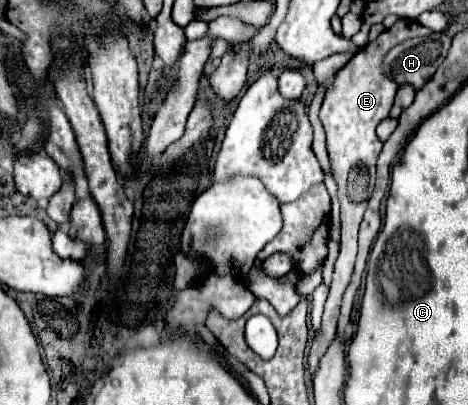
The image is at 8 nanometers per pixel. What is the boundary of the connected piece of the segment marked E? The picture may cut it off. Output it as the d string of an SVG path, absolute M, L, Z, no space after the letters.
M399 18L389 30L381 32L379 38L371 44L367 44L363 50L359 50L337 74L333 84L327 88L323 106L321 106L321 122L327 134L327 154L331 160L331 170L333 178L337 182L337 198L341 204L341 252L335 262L335 272L333 272L333 282L329 290L329 298L325 302L325 312L321 320L321 328L313 338L311 350L309 350L309 372L311 378L315 376L319 368L319 360L325 354L327 346L335 338L335 328L337 328L337 318L339 318L339 306L341 306L341 296L351 280L355 256L357 256L357 232L359 224L363 220L363 212L367 208L367 200L371 198L373 186L375 186L375 162L381 152L383 142L377 138L375 128L381 120L389 116L389 110L393 106L393 98L397 92L397 84L391 82L391 78L383 76L381 62L383 56L399 42L415 36L429 36L431 30L421 26L417 20L405 20Z

